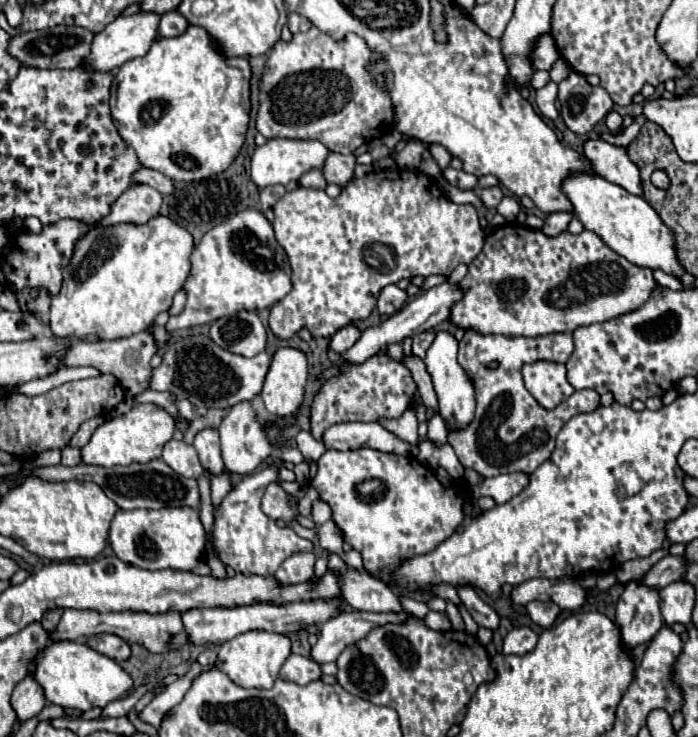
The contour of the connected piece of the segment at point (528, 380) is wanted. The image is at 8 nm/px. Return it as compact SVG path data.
M537 361L533 365L525 365L523 379L525 379L525 387L545 409L557 407L575 391L567 381L565 365L561 363Z

